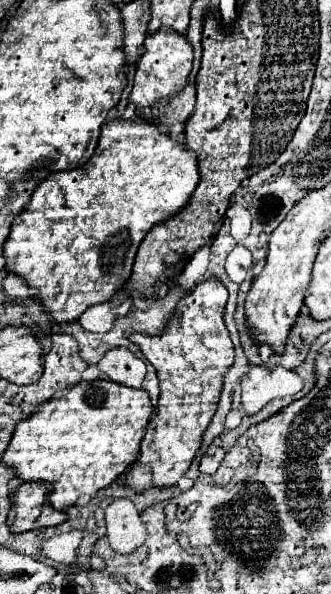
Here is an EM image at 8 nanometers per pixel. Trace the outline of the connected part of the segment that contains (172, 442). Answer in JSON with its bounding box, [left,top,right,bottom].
[125,278,233,494]

